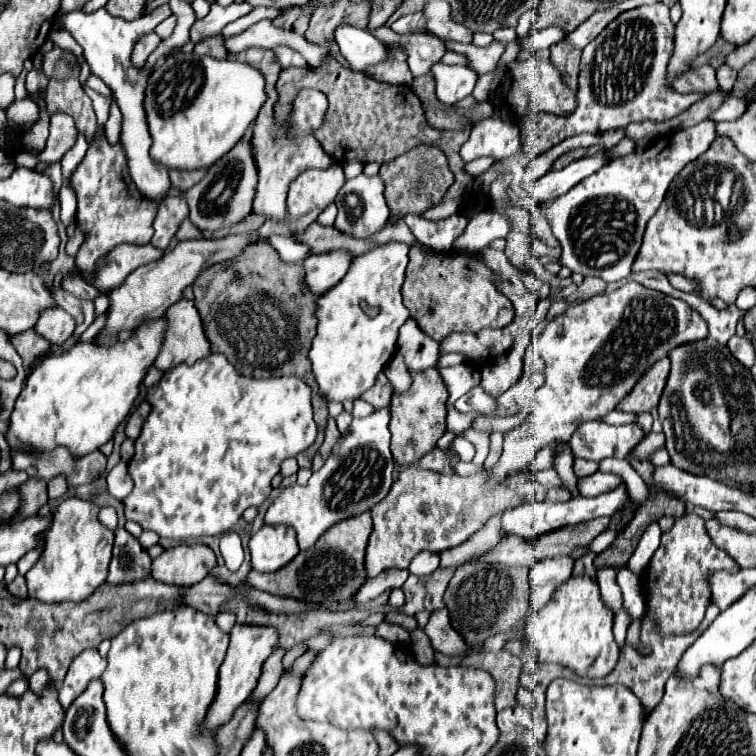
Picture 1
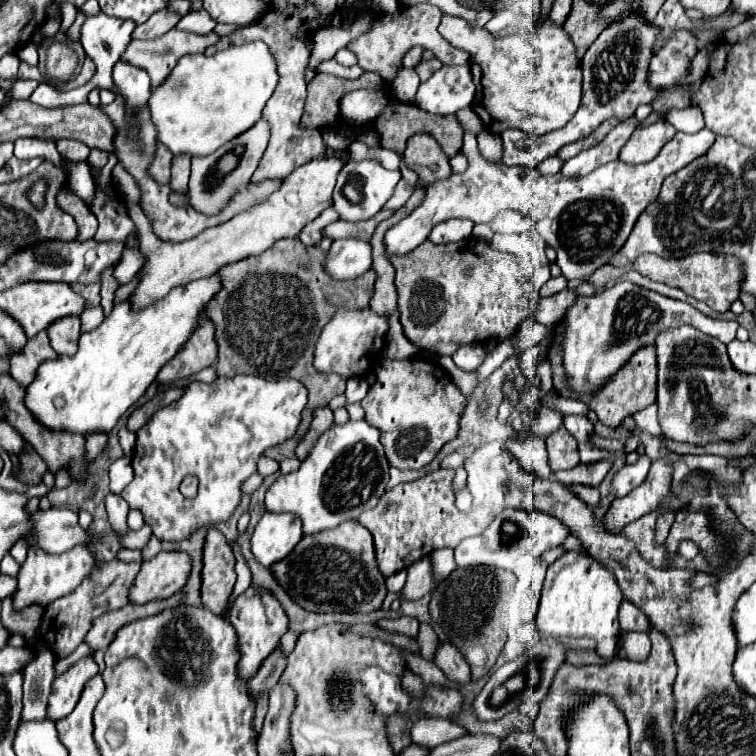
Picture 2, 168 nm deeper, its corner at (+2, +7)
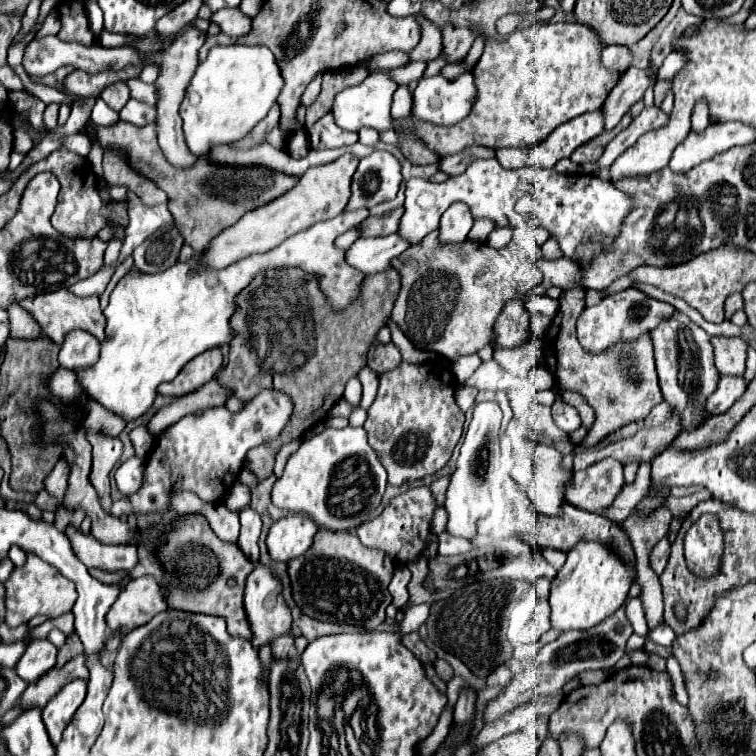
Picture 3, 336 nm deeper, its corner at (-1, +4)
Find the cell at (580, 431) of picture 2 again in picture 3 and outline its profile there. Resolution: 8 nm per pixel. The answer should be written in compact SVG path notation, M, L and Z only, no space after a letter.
M557 398L555 402L553 402L553 420L555 420L555 424L563 430L563 432L573 432L573 430L577 430L579 426L581 426L581 418L579 418L579 412L571 406L571 404L567 404L567 402L563 402L561 398Z

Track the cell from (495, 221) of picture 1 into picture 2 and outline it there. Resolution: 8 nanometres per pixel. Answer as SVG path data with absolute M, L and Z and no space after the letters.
M502 211L488 225L498 233L526 233L530 221L518 211Z

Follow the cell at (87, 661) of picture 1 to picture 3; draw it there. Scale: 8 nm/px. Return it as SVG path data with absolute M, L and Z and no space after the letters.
M75 680L75 682L69 682L67 686L63 686L43 708L43 712L45 712L43 722L45 722L47 734L49 734L49 740L53 746L59 744L61 732L73 718L75 710L81 706L83 698L85 698L85 680Z

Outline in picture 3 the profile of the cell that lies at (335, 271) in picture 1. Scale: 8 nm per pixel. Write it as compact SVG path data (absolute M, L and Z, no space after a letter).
M391 234L381 238L359 238L347 250L347 262L353 264L357 270L369 274L383 272L391 266L391 260L401 256L411 246L409 240Z

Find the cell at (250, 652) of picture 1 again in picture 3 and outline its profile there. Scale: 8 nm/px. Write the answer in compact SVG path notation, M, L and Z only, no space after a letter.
M257 564L255 570L249 574L247 584L245 584L245 612L253 630L253 646L259 648L265 642L273 642L275 638L283 636L285 632L291 630L291 610L287 608L283 600L283 584L277 578L277 574L263 564Z

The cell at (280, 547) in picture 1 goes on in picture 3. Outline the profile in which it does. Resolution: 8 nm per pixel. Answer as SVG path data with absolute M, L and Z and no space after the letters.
M299 514L277 520L267 536L267 548L271 558L277 562L289 562L305 554L311 548L317 530L319 528L311 518L301 518Z

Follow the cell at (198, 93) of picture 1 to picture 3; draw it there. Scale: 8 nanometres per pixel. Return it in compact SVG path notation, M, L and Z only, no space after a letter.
M215 46L203 64L197 66L191 86L181 102L185 142L193 154L245 138L263 120L283 88L283 76L267 46Z

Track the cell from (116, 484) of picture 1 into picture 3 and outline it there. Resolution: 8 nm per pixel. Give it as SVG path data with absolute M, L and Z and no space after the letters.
M129 458L122 463L114 474L116 486L124 496L133 496L143 486L143 458Z

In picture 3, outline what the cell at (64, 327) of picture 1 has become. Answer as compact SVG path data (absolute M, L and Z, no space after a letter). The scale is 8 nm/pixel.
M71 332L59 352L59 366L79 372L85 368L91 368L99 360L99 348L101 342L95 336L89 336L87 332Z

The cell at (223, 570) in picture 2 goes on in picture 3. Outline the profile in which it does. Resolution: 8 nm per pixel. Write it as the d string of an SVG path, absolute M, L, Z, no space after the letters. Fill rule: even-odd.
M53 404L41 406L41 416L45 416L45 440L51 436L57 436L57 442L63 444L63 458L71 466L69 474L69 488L65 494L63 504L65 506L79 506L85 510L85 514L91 518L91 530L89 536L93 536L101 544L145 544L151 552L155 552L165 576L161 582L161 590L165 594L165 602L173 610L193 612L193 614L209 614L209 616L221 616L227 620L227 630L233 636L241 636L245 640L253 638L251 626L245 616L243 608L243 586L249 576L249 572L255 568L249 558L239 550L237 544L225 542L215 536L211 526L203 516L183 516L175 518L171 526L163 534L155 534L155 528L151 530L131 530L127 522L121 522L119 518L109 516L97 498L97 492L93 492L89 484L89 468L91 468L91 444L85 438L85 430L75 424L65 424L57 412L53 412ZM229 580L235 580L235 586L229 586Z

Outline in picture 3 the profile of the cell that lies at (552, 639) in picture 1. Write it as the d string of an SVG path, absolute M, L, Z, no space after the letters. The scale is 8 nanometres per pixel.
M579 542L567 552L567 562L551 584L551 626L555 630L587 630L611 616L635 580L635 570L625 564L609 544Z

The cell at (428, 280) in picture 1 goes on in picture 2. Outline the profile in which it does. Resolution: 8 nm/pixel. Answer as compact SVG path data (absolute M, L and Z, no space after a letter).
M476 237L448 245L434 245L432 241L424 241L406 257L394 257L392 265L396 269L400 323L404 327L404 335L418 349L436 355L452 355L460 345L466 343L486 341L488 337L508 337L530 313L530 279L522 273L514 255L500 253Z

